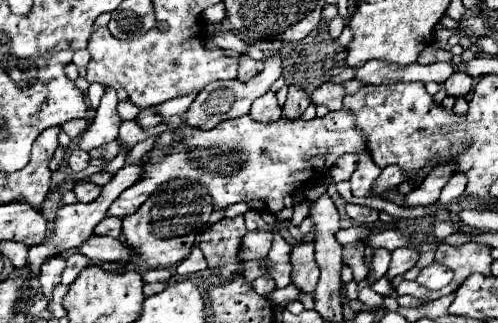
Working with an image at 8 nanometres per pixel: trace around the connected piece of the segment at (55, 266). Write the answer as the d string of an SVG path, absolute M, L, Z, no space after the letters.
M56 254L56 256L50 256L44 260L44 264L40 268L40 284L42 284L46 298L50 298L52 288L56 284L60 284L60 274L64 268L66 268L66 260L62 254Z

